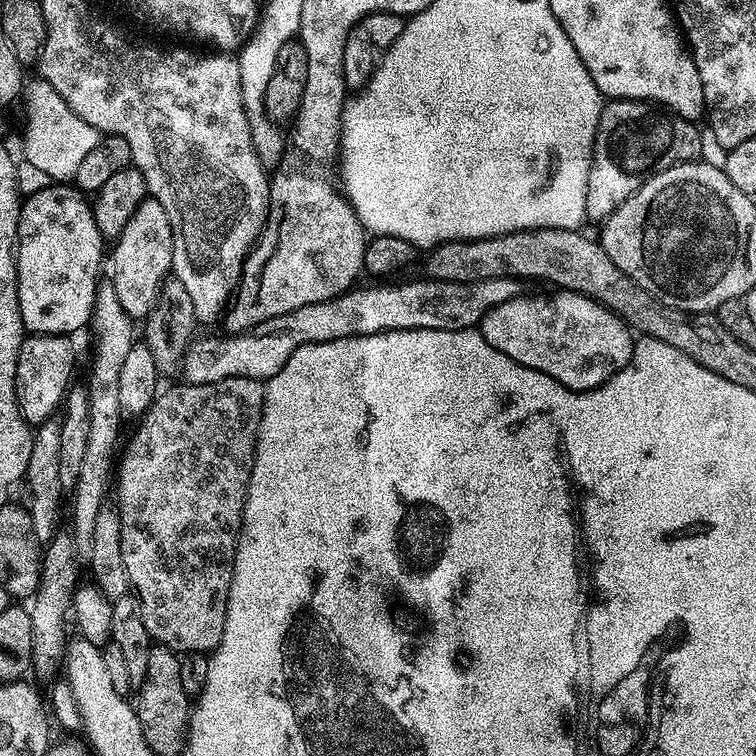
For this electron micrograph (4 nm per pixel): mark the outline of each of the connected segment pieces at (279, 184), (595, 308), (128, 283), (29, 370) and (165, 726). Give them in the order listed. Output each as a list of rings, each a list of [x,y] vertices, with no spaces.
[[[280,172],[271,177],[268,210],[277,220],[267,221],[266,240],[268,236],[276,249],[269,254],[257,284],[255,270],[245,267],[234,303],[222,320],[229,333],[247,332],[278,314],[338,298],[359,281],[364,272],[366,229],[347,199],[336,192],[308,172]]]
[[[553,291],[553,296],[527,296],[521,294],[494,306],[482,317],[478,330],[494,350],[502,350],[514,362],[530,366],[542,374],[550,374],[562,386],[575,392],[589,392],[591,388],[606,383],[615,372],[622,370],[630,362],[634,343],[633,329],[620,316],[609,311],[603,304],[577,292]]]
[[[145,198],[129,216],[120,235],[106,256],[106,276],[112,284],[122,308],[133,321],[140,322],[156,305],[158,293],[172,272],[172,227],[166,206],[155,198]]]
[[[45,332],[25,335],[18,350],[16,367],[16,401],[25,422],[39,426],[53,415],[52,412],[65,401],[66,393],[73,383],[72,371],[76,368],[76,348],[67,335],[55,336]]]
[[[152,647],[150,662],[146,665],[146,678],[139,684],[138,691],[134,696],[134,707],[142,722],[144,737],[153,753],[156,754],[172,751],[175,753],[178,745],[186,736],[186,727],[190,715],[190,696],[182,688],[181,661],[181,657],[170,648]]]

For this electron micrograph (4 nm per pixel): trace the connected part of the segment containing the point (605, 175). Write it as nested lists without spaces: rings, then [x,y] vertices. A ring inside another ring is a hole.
[[[609,99],[600,111],[598,128],[592,147],[592,165],[586,182],[586,204],[584,215],[589,221],[607,220],[626,198],[630,198],[656,172],[672,168],[675,164],[695,161],[700,154],[700,128],[691,120],[684,120],[674,112],[665,110],[643,100]]]

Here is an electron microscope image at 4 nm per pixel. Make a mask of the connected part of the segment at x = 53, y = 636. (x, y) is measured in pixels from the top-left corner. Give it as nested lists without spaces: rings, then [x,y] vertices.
[[[60,530],[52,539],[43,545],[40,557],[40,581],[36,592],[27,605],[32,627],[32,672],[40,680],[52,682],[61,675],[66,651],[66,635],[64,636],[64,615],[72,611],[72,595],[76,593],[76,564],[78,557],[72,537],[67,531]]]

